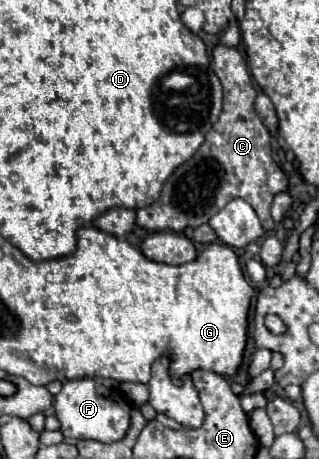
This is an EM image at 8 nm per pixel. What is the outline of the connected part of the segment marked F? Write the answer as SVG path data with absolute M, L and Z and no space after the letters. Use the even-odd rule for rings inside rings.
M74 379L66 381L62 391L54 397L54 411L60 421L60 431L64 437L76 439L94 439L100 443L114 443L126 437L126 429L130 427L130 403L116 403L110 389L102 387L94 379Z

